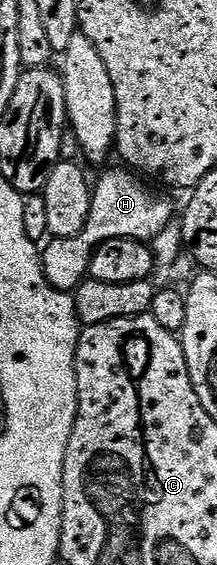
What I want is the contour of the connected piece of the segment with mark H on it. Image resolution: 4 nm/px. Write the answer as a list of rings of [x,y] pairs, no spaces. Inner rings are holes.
[[[119,168],[102,174],[97,181],[95,178],[86,227],[82,227],[82,231],[73,237],[52,237],[48,241],[49,245],[43,246],[40,262],[46,279],[63,293],[72,293],[86,280],[90,259],[102,243],[127,237],[148,243],[174,221],[172,205],[166,198],[159,197],[150,186],[143,185],[148,183],[141,180],[135,172]]]

